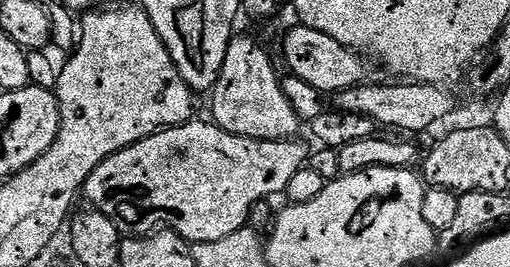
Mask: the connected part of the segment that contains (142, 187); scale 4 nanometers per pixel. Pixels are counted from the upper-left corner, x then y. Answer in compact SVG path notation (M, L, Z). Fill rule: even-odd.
M194 119L185 122L184 125L175 125L166 127L156 133L153 133L147 139L143 139L139 143L135 143L131 147L127 147L123 151L119 151L115 156L109 157L103 163L99 163L99 167L95 167L95 171L85 180L83 197L90 201L92 208L98 213L112 217L115 227L119 227L119 231L123 235L129 237L147 237L158 227L164 227L166 230L177 233L190 243L199 241L218 241L219 239L227 239L227 235L235 235L235 231L246 228L250 224L249 216L253 213L253 208L260 201L265 201L268 197L284 194L287 183L291 183L291 178L298 173L300 169L306 168L311 161L311 149L301 142L301 139L290 139L287 141L260 141L259 139L251 139L250 137L236 137L227 131L223 131L212 120L200 121Z

